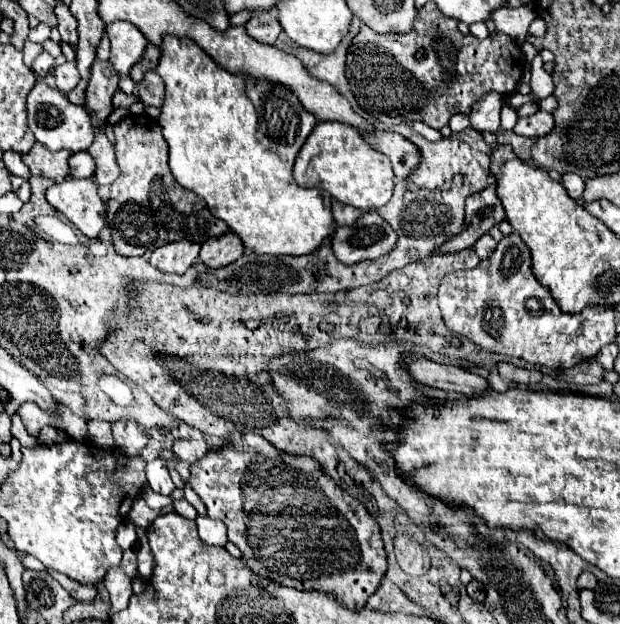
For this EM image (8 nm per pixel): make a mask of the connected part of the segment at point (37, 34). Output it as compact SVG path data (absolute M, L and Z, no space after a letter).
M39 23L35 28L31 29L28 38L31 42L42 44L49 39L51 27L46 23Z

